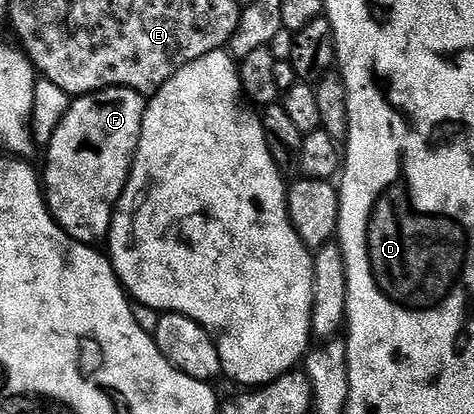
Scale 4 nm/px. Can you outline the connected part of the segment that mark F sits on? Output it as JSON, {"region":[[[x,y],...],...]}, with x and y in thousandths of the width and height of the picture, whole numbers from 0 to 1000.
{"region":[[[226,210],[222,220],[154,237],[122,312],[114,312],[110,336],[97,350],[101,396],[93,413],[89,403],[89,449],[93,476],[101,483],[101,510],[118,529],[118,541],[152,577],[188,592],[209,589],[209,577],[211,585],[226,580],[245,488],[253,483],[253,469],[278,420],[278,386],[287,379],[306,256],[306,232],[293,220],[272,210]]]}

